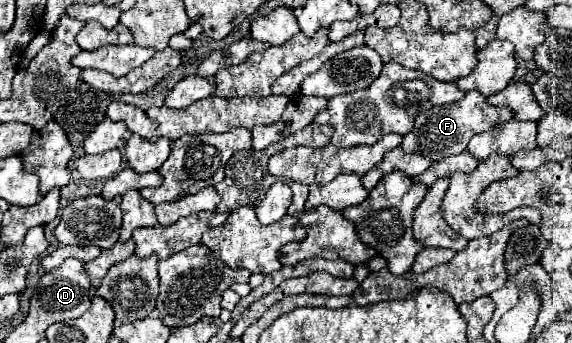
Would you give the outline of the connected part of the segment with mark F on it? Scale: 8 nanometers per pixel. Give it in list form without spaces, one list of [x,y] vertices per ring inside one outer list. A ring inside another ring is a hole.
[[[472,90],[466,92],[466,96],[454,104],[446,104],[446,106],[434,106],[432,110],[420,114],[414,120],[414,128],[402,136],[402,144],[400,148],[404,152],[414,152],[414,154],[422,154],[426,158],[430,158],[432,162],[440,162],[444,158],[456,156],[460,152],[466,150],[468,140],[484,130],[492,130],[496,124],[508,122],[512,118],[512,110],[508,108],[494,108],[486,102],[486,98]]]

